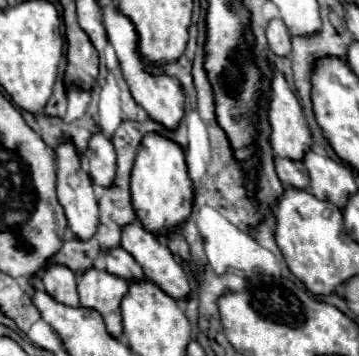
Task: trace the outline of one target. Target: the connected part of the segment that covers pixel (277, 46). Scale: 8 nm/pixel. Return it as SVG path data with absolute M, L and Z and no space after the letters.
M273 19L267 27L267 41L269 41L269 47L275 55L289 55L291 51L291 35L285 27L285 23L281 19Z

